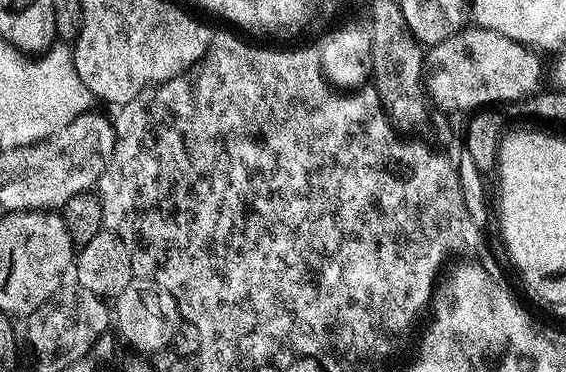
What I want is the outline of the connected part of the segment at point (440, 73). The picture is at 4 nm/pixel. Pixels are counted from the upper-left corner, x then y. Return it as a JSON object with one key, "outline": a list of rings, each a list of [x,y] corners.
{"outline":[[[464,27],[426,50],[425,92],[436,110],[447,113],[458,109],[479,111],[498,101],[519,103],[540,92],[541,65],[537,56],[534,48],[492,29]]]}

